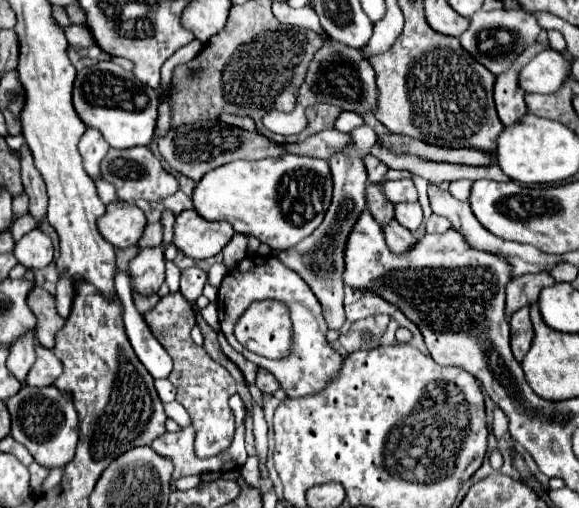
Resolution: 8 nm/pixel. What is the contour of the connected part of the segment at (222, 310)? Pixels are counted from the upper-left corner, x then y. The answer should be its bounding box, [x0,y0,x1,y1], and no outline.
[217,256,344,398]

